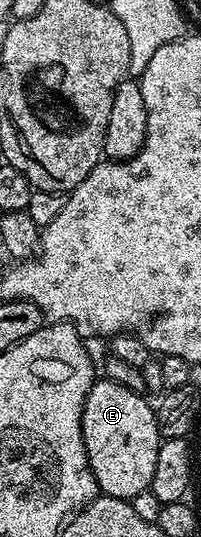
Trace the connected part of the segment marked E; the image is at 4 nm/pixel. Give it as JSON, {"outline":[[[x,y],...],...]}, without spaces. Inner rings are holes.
{"outline":[[[93,380],[82,411],[82,435],[86,455],[96,476],[96,488],[105,497],[130,499],[150,488],[162,440],[157,410],[144,393],[130,391],[122,383]]]}

